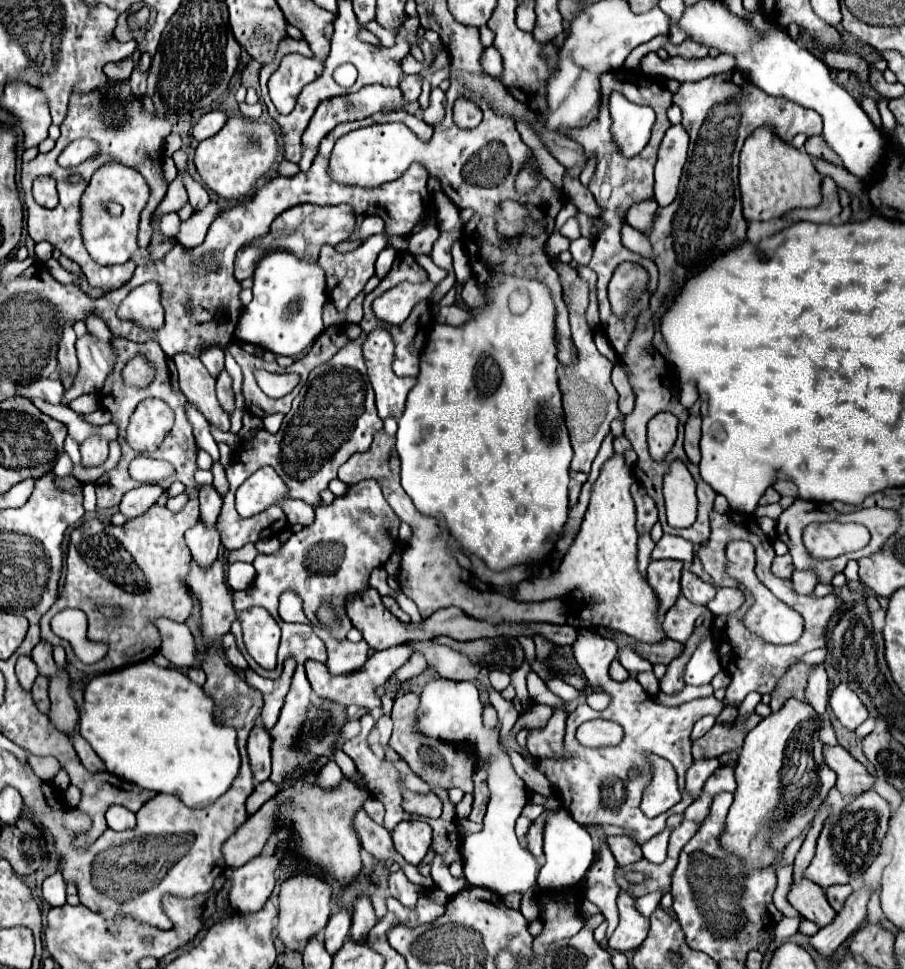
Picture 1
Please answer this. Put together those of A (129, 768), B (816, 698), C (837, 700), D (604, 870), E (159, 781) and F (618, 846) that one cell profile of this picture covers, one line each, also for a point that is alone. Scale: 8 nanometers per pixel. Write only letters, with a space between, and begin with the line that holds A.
A E
B
C
D
F

